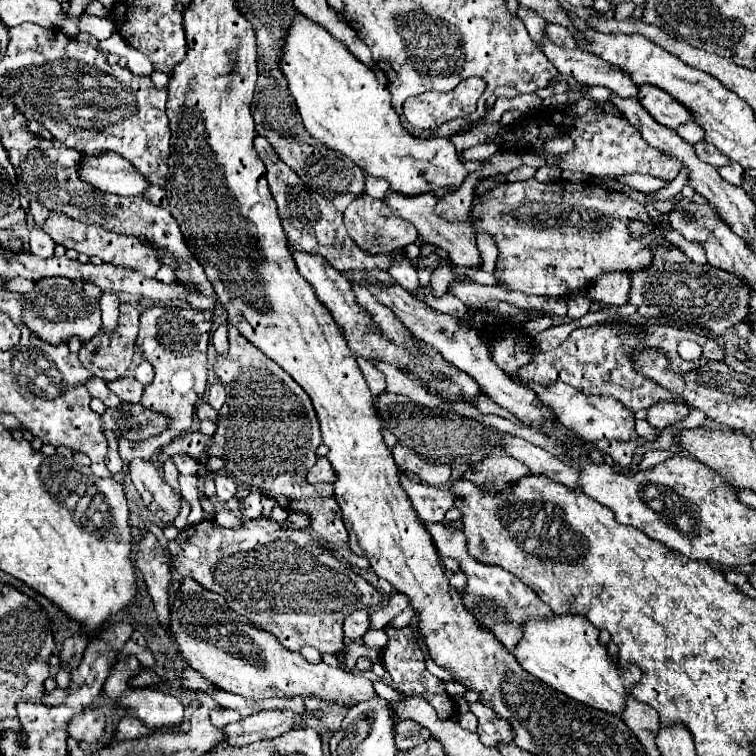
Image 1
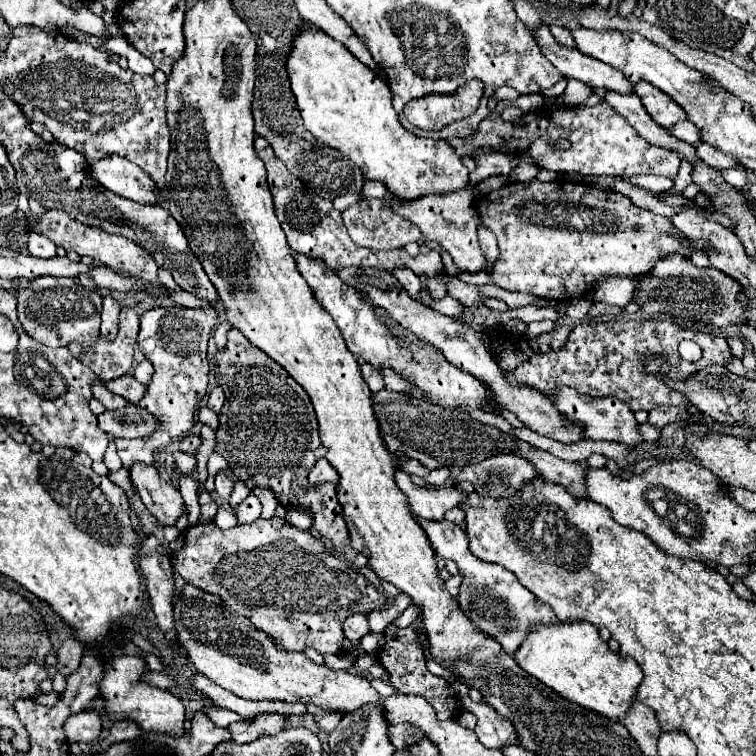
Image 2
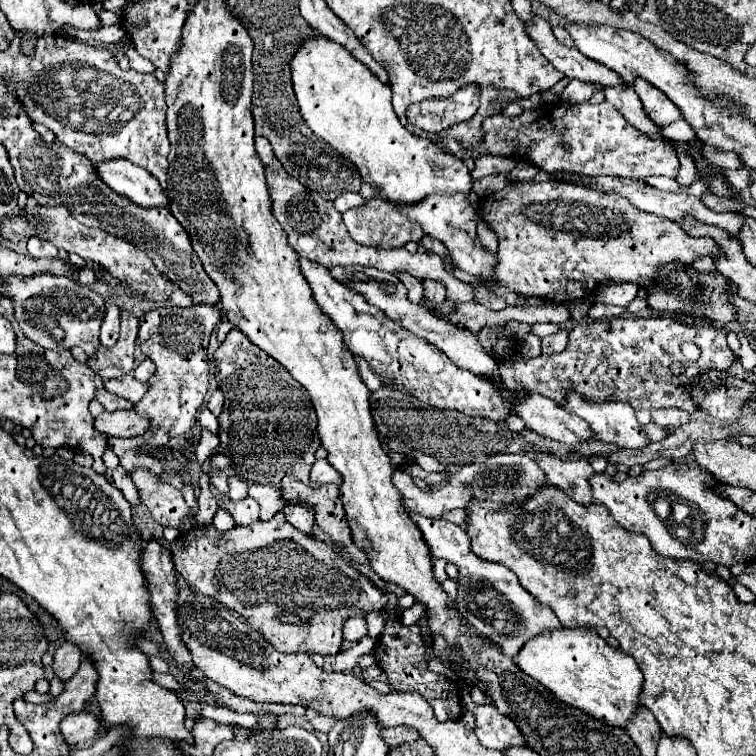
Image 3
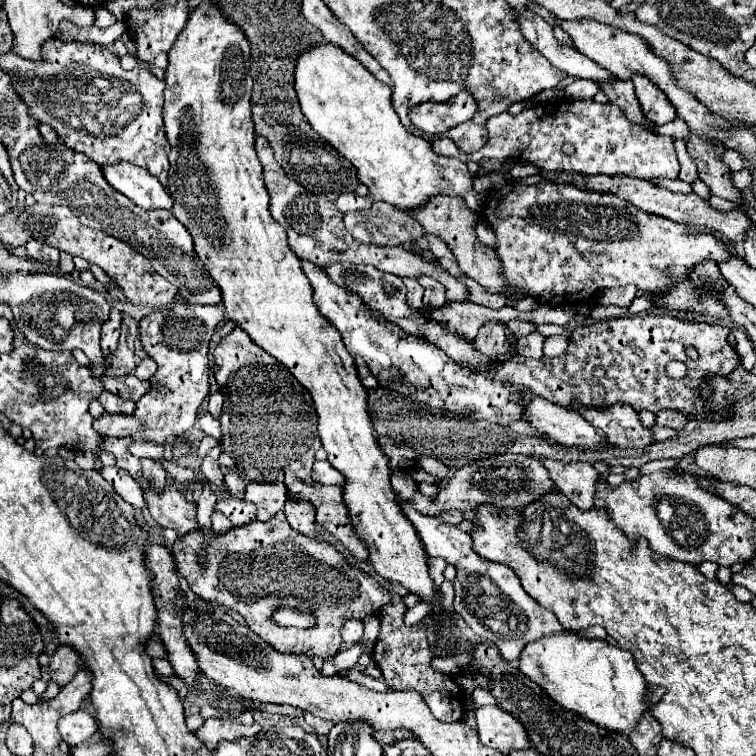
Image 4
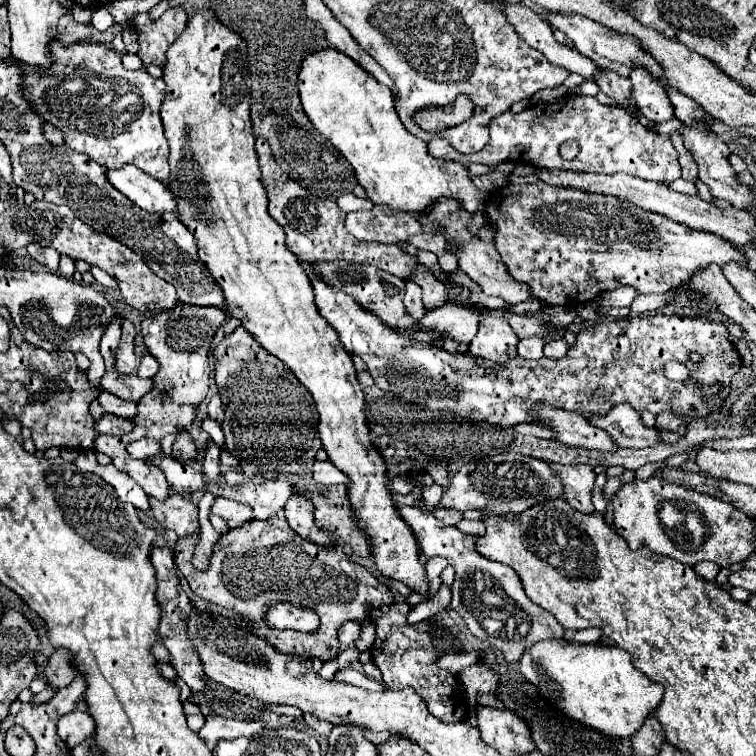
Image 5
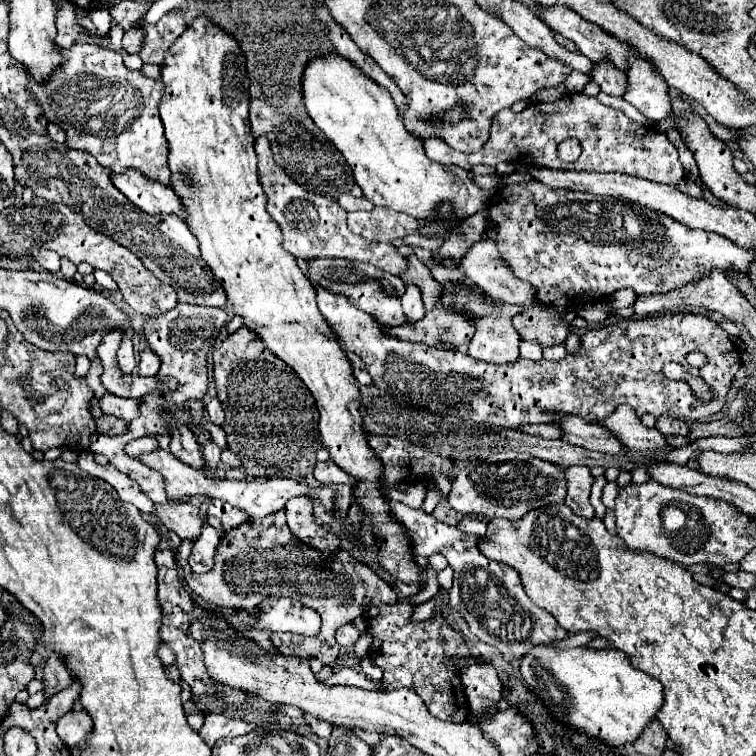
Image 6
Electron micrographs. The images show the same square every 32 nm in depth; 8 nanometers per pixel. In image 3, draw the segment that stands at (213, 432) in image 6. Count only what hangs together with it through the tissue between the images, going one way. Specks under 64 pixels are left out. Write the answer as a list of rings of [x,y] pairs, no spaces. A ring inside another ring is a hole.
[[[204,408],[204,410],[200,410],[200,414],[198,414],[198,422],[206,428],[206,430],[210,430],[210,432],[214,432],[214,434],[218,434],[218,418],[208,410],[208,408]]]

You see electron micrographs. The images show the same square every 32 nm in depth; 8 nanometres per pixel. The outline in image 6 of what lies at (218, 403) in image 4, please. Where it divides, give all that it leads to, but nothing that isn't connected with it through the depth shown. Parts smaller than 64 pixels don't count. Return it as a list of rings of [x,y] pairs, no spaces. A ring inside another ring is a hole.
[[[216,396],[210,400],[210,404],[206,406],[206,410],[208,410],[208,416],[210,416],[210,420],[214,424],[218,424],[218,426],[224,424],[224,410],[222,410],[222,404],[220,404],[220,400]]]

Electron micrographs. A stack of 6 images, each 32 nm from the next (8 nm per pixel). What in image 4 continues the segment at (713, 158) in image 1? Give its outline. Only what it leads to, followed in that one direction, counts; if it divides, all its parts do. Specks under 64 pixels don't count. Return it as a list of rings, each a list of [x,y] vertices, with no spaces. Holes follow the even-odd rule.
[[[724,152],[724,154],[720,154],[720,160],[730,168],[730,170],[742,170],[744,168],[744,160],[740,158],[740,154],[738,152]]]

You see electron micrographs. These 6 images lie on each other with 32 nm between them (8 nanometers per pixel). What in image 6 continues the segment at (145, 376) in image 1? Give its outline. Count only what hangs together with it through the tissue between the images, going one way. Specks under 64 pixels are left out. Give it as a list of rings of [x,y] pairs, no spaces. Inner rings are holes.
[[[144,350],[140,354],[140,364],[138,364],[138,374],[140,376],[156,376],[158,374],[158,356],[150,350]]]

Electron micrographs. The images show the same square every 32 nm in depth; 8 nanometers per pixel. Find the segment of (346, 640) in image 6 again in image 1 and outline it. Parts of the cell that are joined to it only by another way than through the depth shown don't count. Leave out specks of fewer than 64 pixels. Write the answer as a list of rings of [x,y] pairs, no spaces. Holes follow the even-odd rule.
[[[356,610],[352,616],[348,616],[344,620],[344,634],[350,638],[350,640],[356,640],[360,636],[366,634],[366,630],[370,628],[370,614],[368,610]]]

